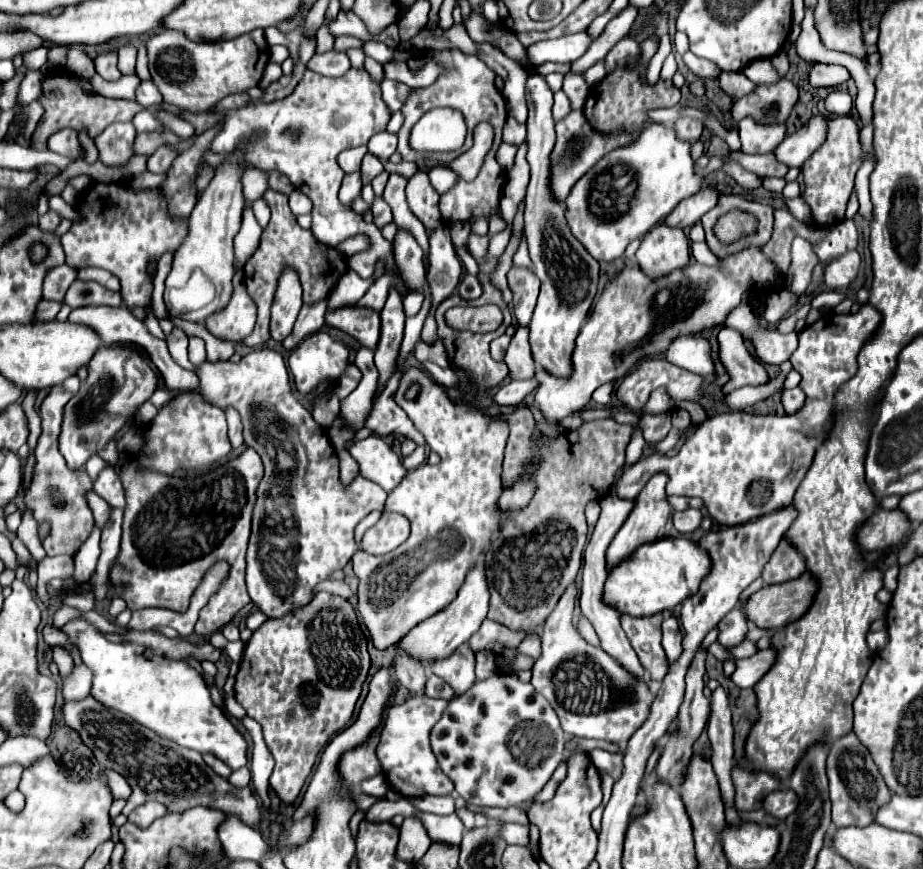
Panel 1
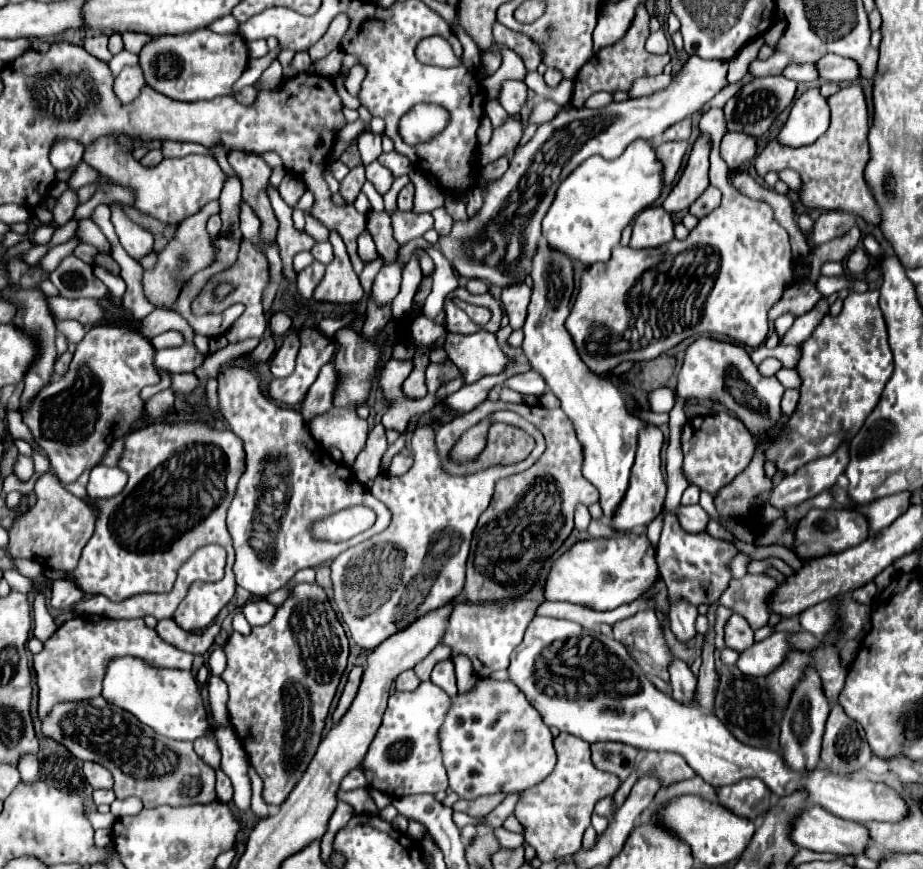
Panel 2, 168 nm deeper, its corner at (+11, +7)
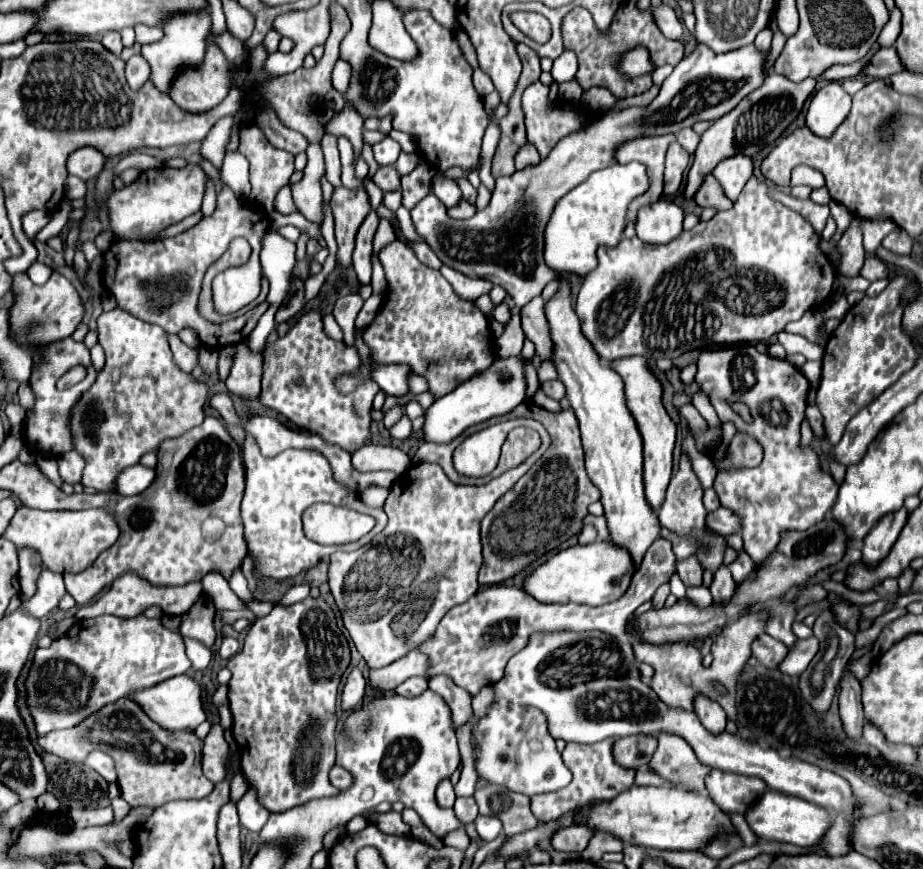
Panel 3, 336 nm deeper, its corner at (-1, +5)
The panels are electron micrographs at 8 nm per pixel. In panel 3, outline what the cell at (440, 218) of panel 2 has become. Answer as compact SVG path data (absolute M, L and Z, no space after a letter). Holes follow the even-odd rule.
M439 170L435 172L435 176L433 176L433 192L435 192L435 196L447 206L447 208L451 208L451 206L455 206L459 200L461 200L461 192L459 192L459 188L457 188L457 184L451 180L451 178L445 178Z

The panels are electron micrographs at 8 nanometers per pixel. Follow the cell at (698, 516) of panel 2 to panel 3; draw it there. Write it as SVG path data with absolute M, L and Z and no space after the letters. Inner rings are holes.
M719 508L715 512L709 512L705 522L707 522L709 528L713 528L721 536L729 536L729 534L741 532L741 520L739 520L739 516L735 516L727 508Z

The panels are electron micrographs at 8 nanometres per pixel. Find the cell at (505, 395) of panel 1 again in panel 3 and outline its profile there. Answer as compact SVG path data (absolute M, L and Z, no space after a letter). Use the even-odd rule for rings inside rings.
M555 380L555 382L545 382L545 384L543 384L543 390L545 390L545 394L547 394L549 398L553 398L553 400L563 400L563 398L565 398L565 388L563 388L563 384L561 384L559 380Z

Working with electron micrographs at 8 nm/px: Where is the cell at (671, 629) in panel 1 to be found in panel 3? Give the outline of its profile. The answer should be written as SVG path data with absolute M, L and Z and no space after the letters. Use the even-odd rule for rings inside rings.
M699 696L699 698L695 700L695 712L697 712L701 724L703 724L709 732L719 734L719 732L725 730L727 714L725 714L725 710L723 710L717 702Z

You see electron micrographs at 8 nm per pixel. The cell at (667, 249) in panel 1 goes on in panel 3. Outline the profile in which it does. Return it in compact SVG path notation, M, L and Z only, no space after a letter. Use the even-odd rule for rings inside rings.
M657 200L637 212L635 230L647 244L667 244L683 232L683 210L671 200Z

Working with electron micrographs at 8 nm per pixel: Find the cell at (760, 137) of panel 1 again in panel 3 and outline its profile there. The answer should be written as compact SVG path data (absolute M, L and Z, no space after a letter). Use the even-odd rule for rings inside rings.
M743 154L731 156L713 170L713 176L717 178L719 186L723 188L723 194L731 202L735 202L737 196L741 194L743 186L747 184L747 180L753 176L753 162L751 162L751 158L747 158Z

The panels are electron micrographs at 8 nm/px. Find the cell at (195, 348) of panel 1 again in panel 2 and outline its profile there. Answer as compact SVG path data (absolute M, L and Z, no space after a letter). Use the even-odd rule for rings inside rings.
M169 330L169 332L163 332L163 334L155 336L151 342L153 342L153 346L157 350L163 350L163 348L177 348L177 346L181 346L185 342L185 338L177 330Z

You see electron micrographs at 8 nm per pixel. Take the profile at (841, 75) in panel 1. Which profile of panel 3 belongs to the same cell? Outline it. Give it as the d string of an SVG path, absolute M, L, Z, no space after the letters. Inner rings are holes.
M889 46L889 48L879 48L877 50L877 54L873 56L871 64L865 68L865 74L885 80L885 78L893 76L895 72L903 72L903 70L907 70L907 68L899 60L897 50L893 46Z

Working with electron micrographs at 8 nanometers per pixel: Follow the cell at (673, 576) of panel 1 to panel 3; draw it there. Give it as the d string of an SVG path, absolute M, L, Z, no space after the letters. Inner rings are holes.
M593 542L587 546L571 546L557 552L523 580L523 590L543 604L575 602L587 606L603 606L607 602L619 600L625 594L633 574L635 568L627 550L609 542Z

